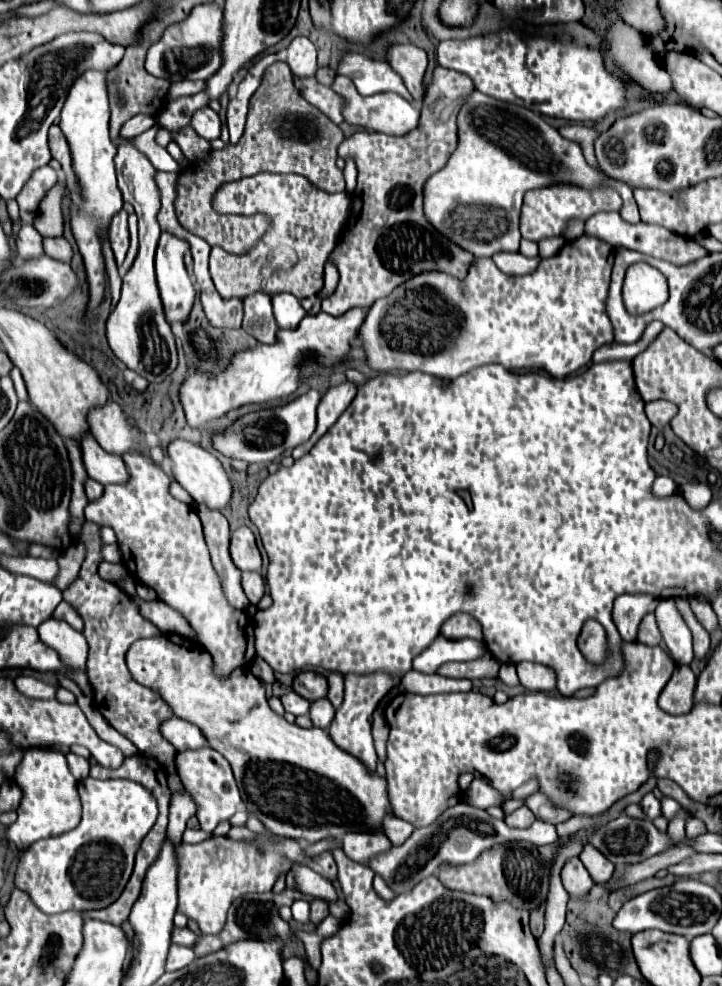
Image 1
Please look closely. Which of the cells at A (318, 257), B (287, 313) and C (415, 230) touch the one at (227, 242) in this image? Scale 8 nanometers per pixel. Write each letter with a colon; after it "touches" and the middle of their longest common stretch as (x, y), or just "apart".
A: touches (261, 212)
B: apart
C: touches (339, 146)

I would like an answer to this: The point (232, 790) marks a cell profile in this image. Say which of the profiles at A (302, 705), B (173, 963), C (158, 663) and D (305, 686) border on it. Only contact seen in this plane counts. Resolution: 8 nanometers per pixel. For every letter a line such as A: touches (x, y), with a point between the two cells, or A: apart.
A: apart
B: apart
C: touches (231, 771)
D: apart

